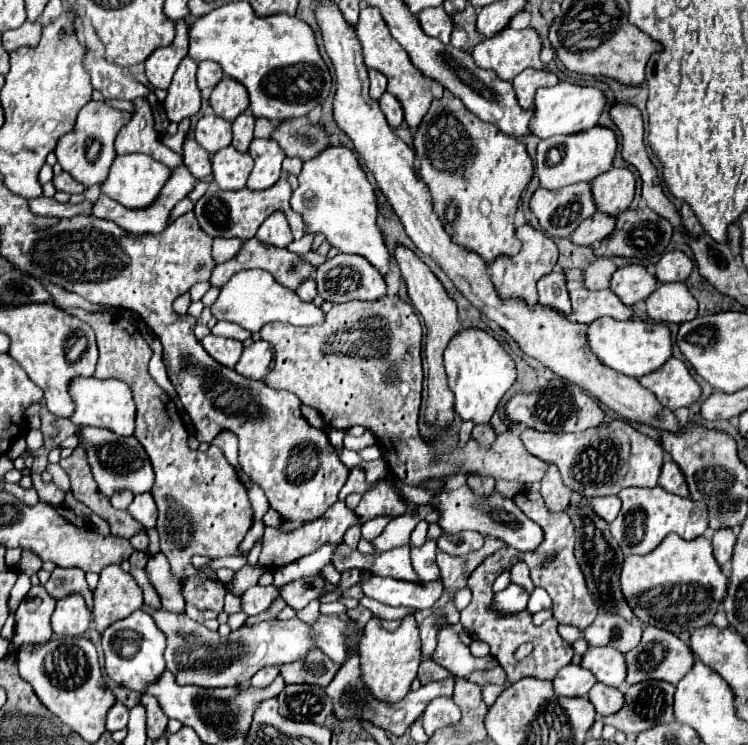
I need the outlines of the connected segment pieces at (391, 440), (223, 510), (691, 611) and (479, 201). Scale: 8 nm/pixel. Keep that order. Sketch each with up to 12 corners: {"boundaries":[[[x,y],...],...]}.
{"boundaries":[[[398,296],[266,324],[264,376],[330,428],[368,428],[408,486],[540,482],[506,430],[442,458],[418,434],[422,326]],[[118,314],[90,324],[94,378],[118,378],[156,474],[156,530],[172,572],[240,554],[246,488],[218,446],[188,448],[152,350]],[[704,536],[626,556],[634,616],[672,634],[708,626],[728,578]],[[460,100],[432,102],[414,150],[454,244],[514,256],[534,166]]]}

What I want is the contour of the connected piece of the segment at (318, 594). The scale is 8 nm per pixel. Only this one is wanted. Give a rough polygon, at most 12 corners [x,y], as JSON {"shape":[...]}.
{"shape":[[320,576],[280,586],[282,600],[302,610],[328,594]]}

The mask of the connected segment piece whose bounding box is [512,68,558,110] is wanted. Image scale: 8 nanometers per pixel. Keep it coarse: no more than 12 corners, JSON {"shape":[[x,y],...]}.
{"shape":[[550,70],[520,72],[512,80],[518,104],[530,110],[536,90],[554,86]]}

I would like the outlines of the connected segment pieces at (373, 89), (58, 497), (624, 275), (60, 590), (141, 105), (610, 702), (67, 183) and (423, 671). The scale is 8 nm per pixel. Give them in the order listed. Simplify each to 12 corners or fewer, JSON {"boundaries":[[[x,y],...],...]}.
{"boundaries":[[[368,70],[370,96],[378,100],[386,92],[386,76]],[[31,472],[40,501],[62,505],[65,493],[53,482],[45,484],[41,474]],[[642,264],[614,272],[610,290],[626,306],[646,300],[656,278]],[[58,568],[44,588],[56,600],[78,592],[93,612],[93,593],[80,568]],[[136,98],[132,120],[116,138],[118,154],[148,154],[180,166],[182,156],[160,142],[152,110]],[[594,684],[588,698],[600,716],[622,708],[618,688]],[[68,172],[52,178],[54,188],[68,194],[84,194],[84,186]],[[424,660],[418,668],[418,680],[422,684],[444,680],[450,674]]]}

